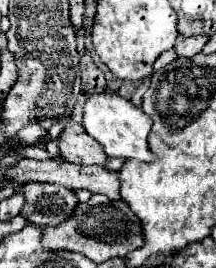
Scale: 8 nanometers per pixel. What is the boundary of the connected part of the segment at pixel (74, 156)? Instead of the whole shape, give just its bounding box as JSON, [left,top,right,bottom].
[60,121,108,165]

